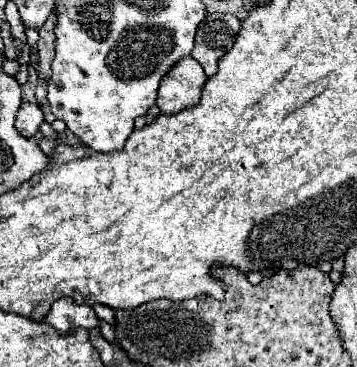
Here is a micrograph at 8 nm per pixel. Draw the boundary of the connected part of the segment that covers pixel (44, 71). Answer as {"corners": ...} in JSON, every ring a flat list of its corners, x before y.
{"corners":[[52,16,44,22,44,26,38,30,40,40,38,40,38,56,40,56,40,78,44,82,50,80,50,64,52,64]]}

